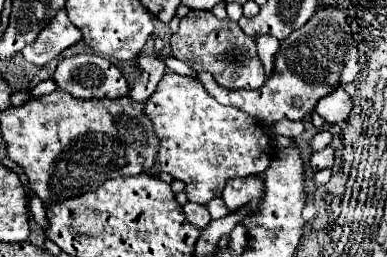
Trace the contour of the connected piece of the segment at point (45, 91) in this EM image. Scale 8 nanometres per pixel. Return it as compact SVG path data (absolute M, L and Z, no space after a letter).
M48 79L48 81L42 81L38 83L34 89L30 89L30 97L44 97L44 95L50 95L52 91L56 91L56 83L54 79Z

